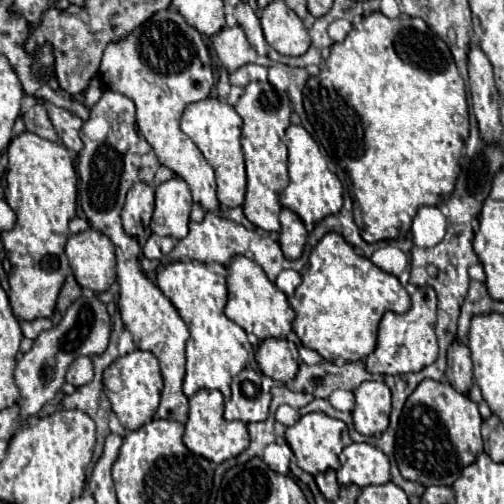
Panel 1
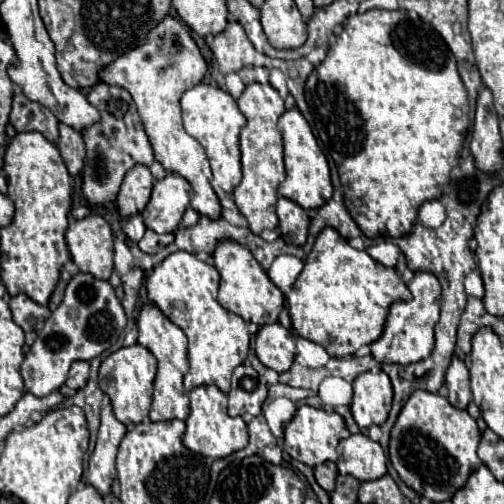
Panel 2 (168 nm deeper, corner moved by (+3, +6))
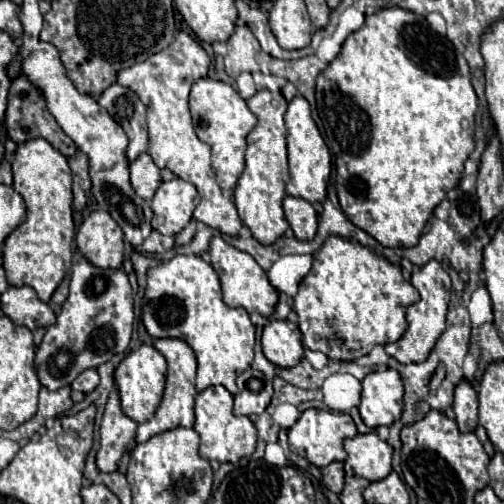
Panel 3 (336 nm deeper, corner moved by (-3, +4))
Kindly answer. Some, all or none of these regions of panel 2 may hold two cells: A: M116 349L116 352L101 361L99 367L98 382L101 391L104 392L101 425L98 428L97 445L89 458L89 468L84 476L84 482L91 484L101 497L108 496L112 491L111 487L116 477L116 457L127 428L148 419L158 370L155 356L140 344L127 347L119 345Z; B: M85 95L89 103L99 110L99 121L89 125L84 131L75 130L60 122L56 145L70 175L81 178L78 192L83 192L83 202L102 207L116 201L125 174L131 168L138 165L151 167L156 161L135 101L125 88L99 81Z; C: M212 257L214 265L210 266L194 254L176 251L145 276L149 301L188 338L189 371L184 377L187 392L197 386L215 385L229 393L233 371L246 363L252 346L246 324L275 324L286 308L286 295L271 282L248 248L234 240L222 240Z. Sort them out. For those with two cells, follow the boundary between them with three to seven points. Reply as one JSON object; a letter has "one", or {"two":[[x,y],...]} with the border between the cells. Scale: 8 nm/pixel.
{"A":{"two":[[104,395],[109,398],[113,414],[127,427]]},"B":{"two":[[82,131],[85,153],[79,175]]},"C":{"two":[[214,264],[219,275],[216,299],[225,308],[236,313],[246,323]]}}

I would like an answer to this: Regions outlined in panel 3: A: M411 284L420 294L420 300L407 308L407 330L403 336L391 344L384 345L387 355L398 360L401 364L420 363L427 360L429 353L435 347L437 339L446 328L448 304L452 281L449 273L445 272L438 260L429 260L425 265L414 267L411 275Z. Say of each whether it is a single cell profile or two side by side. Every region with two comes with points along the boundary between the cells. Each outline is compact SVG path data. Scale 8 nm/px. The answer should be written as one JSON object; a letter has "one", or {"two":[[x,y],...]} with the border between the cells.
{"A":"one"}

